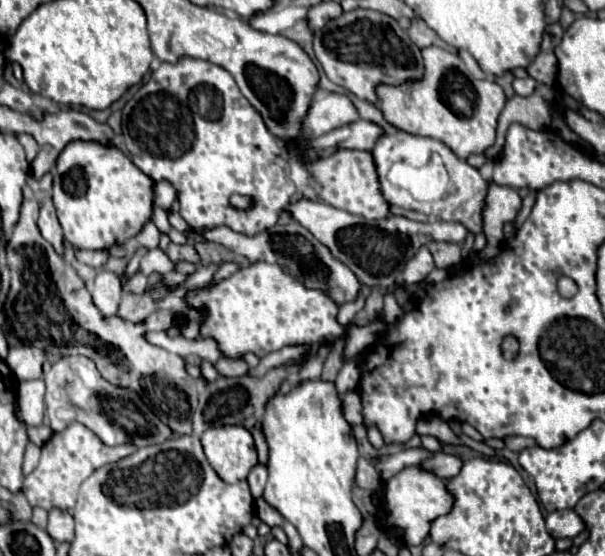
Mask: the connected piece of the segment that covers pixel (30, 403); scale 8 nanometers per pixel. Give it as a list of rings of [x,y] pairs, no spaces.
[[[43,379],[35,381],[21,381],[17,401],[19,409],[23,413],[23,421],[27,425],[43,425],[43,415],[45,415],[45,383]]]

